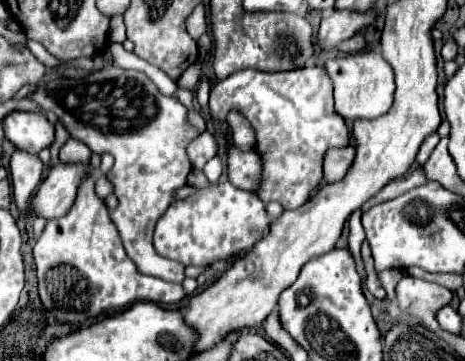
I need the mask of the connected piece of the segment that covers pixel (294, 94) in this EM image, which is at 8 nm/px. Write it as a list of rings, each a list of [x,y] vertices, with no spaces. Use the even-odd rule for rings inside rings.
[[[307,66],[295,72],[259,72],[259,70],[239,70],[225,80],[219,80],[211,88],[209,108],[215,118],[225,120],[231,110],[237,110],[247,118],[255,132],[255,152],[261,158],[261,184],[257,196],[267,204],[277,200],[285,210],[295,210],[307,202],[311,192],[323,182],[323,158],[331,148],[345,148],[351,142],[351,132],[333,108],[333,84],[325,68]]]

